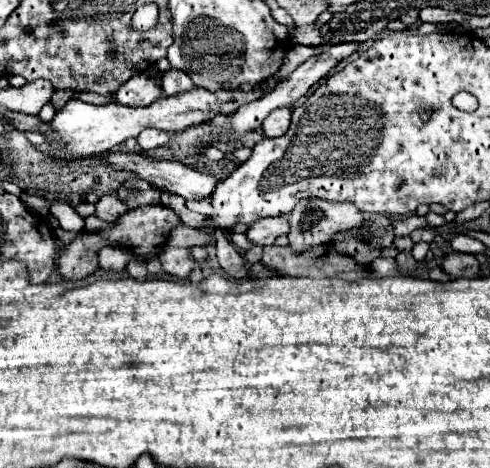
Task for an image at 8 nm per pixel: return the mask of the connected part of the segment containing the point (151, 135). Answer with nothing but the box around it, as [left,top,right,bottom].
[138,129,168,151]

